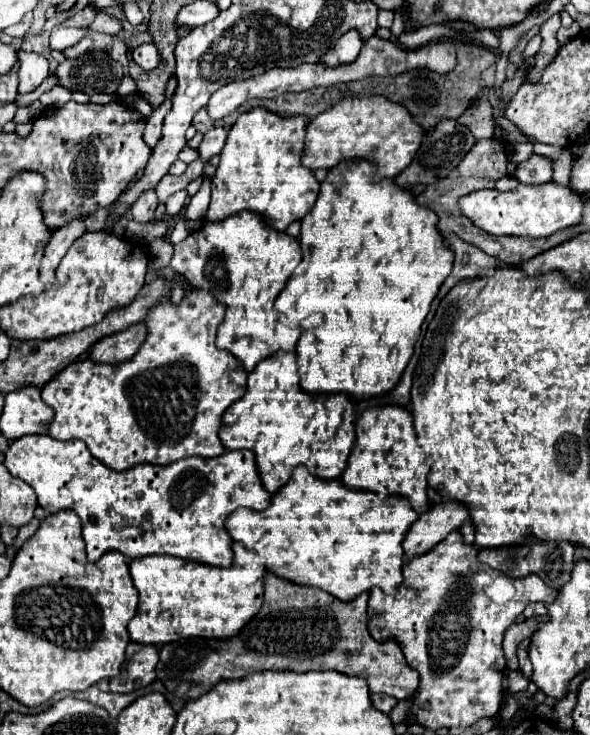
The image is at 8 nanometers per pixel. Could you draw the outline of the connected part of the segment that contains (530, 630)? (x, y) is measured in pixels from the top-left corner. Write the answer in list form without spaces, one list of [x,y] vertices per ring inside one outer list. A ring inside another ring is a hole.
[[[533,617],[533,619],[527,619],[527,621],[519,623],[519,625],[513,623],[509,627],[509,631],[505,633],[505,639],[503,639],[503,651],[505,651],[505,659],[507,659],[507,669],[509,671],[519,671],[519,661],[517,661],[517,655],[515,655],[517,645],[523,639],[531,637],[537,631],[539,623],[543,623],[543,621],[545,621],[545,617]]]

